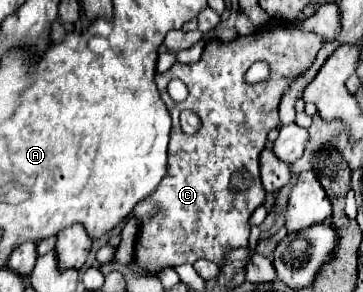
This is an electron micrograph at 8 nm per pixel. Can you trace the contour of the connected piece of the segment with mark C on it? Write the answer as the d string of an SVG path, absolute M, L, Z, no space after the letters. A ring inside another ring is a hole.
M279 20L277 26L261 26L251 36L237 36L231 42L215 40L205 46L201 60L195 64L175 64L165 74L157 74L155 82L159 88L159 94L163 102L167 104L167 110L173 118L171 128L171 140L169 140L169 158L167 158L167 174L157 186L157 190L139 202L139 206L133 210L135 218L139 220L139 242L135 246L135 258L141 262L141 266L149 266L153 274L159 274L163 268L171 268L173 264L193 264L199 258L211 260L215 264L225 264L225 252L237 246L249 244L249 216L257 206L265 202L265 190L261 186L259 178L259 154L265 148L269 130L279 126L277 118L277 102L281 102L281 90L289 86L289 80L293 80L293 74L299 74L299 70L305 70L309 62L313 60L313 54L321 48L323 38L313 32L301 32L291 28L289 22ZM253 62L267 62L271 72L269 78L257 84L249 84L245 80L245 72ZM179 78L185 82L189 96L183 102L173 102L167 94L167 82ZM181 110L193 110L199 114L203 126L193 136L187 136L179 126L179 112ZM235 172L247 172L251 176L251 186L241 192L233 192L229 180Z

